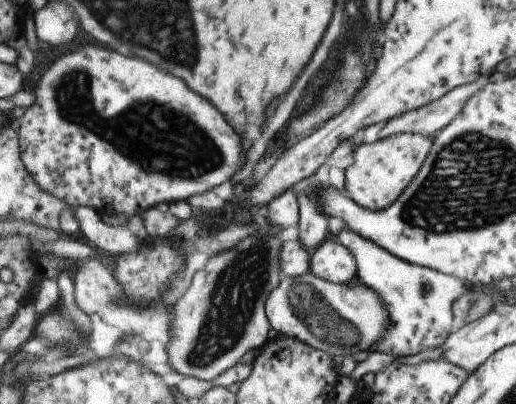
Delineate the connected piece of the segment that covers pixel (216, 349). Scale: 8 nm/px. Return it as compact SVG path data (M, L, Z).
M265 215L264 219L268 230L256 228L256 231L243 238L231 249L214 255L204 268L194 274L191 285L174 304L172 312L175 318L171 324L173 339L167 350L168 363L179 374L210 382L220 374L224 374L228 368L236 366L248 350L259 349L267 343L271 322L267 318L265 306L270 293L279 287L285 278L281 259L285 242L278 240L278 232L281 228L275 227L270 219L266 220Z

